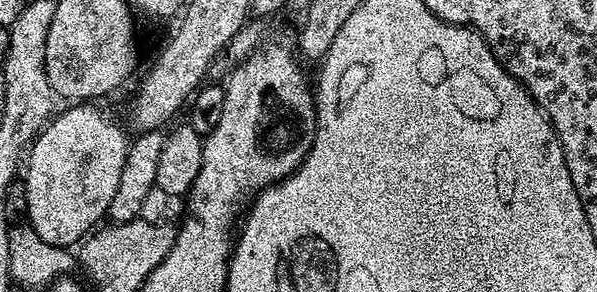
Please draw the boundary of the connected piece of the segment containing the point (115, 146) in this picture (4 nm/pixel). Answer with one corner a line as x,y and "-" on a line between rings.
79,102
68,107
71,108
68,112
60,111
35,137
29,149
25,160
25,216
33,231
41,234
41,242
78,245
100,223
98,220
107,216
113,194
117,194
129,136
123,133
122,123
119,125
95,107
99,106

